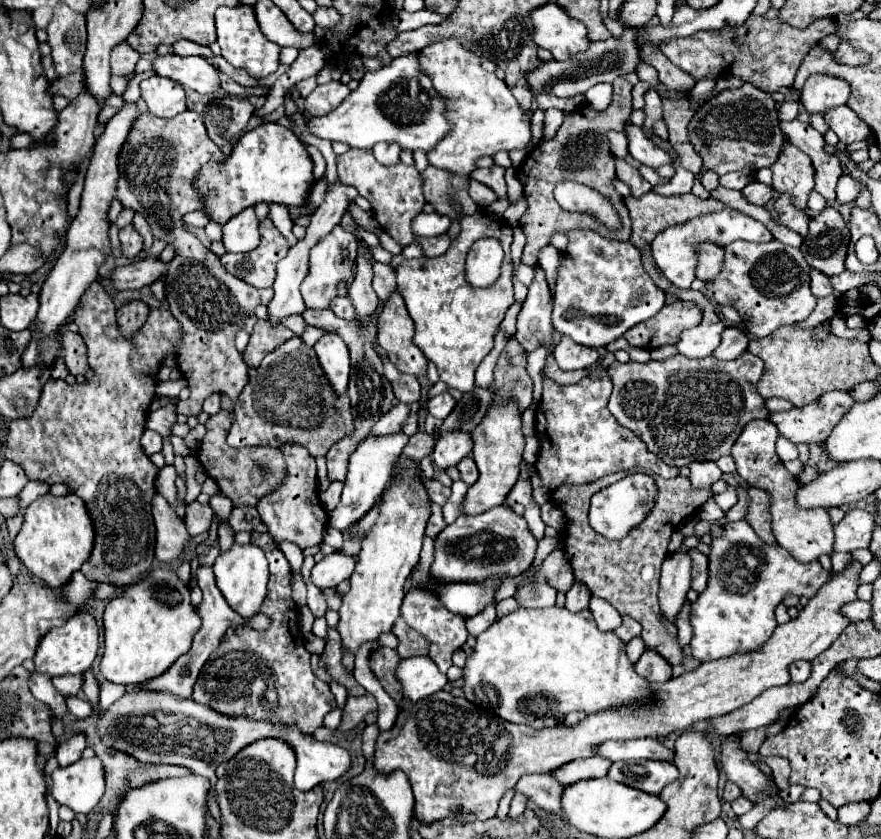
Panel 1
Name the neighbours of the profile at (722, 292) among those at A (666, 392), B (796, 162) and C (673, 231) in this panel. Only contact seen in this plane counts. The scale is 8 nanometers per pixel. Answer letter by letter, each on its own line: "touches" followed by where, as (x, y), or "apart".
A: apart
B: apart
C: touches (748, 241)

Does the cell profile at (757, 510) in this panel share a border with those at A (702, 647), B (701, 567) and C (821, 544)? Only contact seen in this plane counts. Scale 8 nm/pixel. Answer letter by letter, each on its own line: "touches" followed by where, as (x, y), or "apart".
A: touches (765, 543)
B: apart
C: touches (770, 510)

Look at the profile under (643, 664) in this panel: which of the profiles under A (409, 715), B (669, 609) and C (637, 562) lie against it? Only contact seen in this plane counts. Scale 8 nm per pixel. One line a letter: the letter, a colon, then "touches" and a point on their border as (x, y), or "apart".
A: touches (660, 681)
B: apart
C: touches (660, 654)

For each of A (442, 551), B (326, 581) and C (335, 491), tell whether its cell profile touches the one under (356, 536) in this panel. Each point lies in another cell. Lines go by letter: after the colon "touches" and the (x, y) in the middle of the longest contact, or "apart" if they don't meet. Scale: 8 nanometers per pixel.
A: apart
B: touches (345, 555)
C: apart

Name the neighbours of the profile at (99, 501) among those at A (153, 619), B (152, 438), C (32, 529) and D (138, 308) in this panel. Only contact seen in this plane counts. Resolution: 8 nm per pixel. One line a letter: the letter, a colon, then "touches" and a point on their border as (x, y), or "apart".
A: touches (139, 580)
B: touches (141, 444)
C: touches (90, 521)
D: touches (135, 331)

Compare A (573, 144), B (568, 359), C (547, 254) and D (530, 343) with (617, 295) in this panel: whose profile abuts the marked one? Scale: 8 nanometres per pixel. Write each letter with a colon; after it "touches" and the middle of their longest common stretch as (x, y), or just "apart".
A: touches (584, 229)
B: touches (578, 342)
C: touches (559, 266)
D: touches (551, 315)

